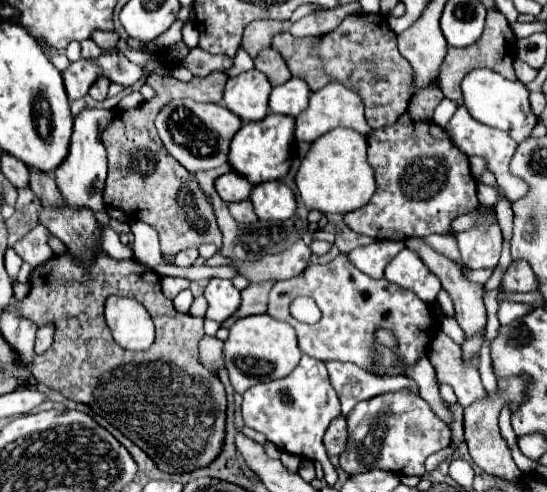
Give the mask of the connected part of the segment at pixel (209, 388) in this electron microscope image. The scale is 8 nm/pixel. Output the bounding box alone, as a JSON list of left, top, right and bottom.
[18,251,226,473]

